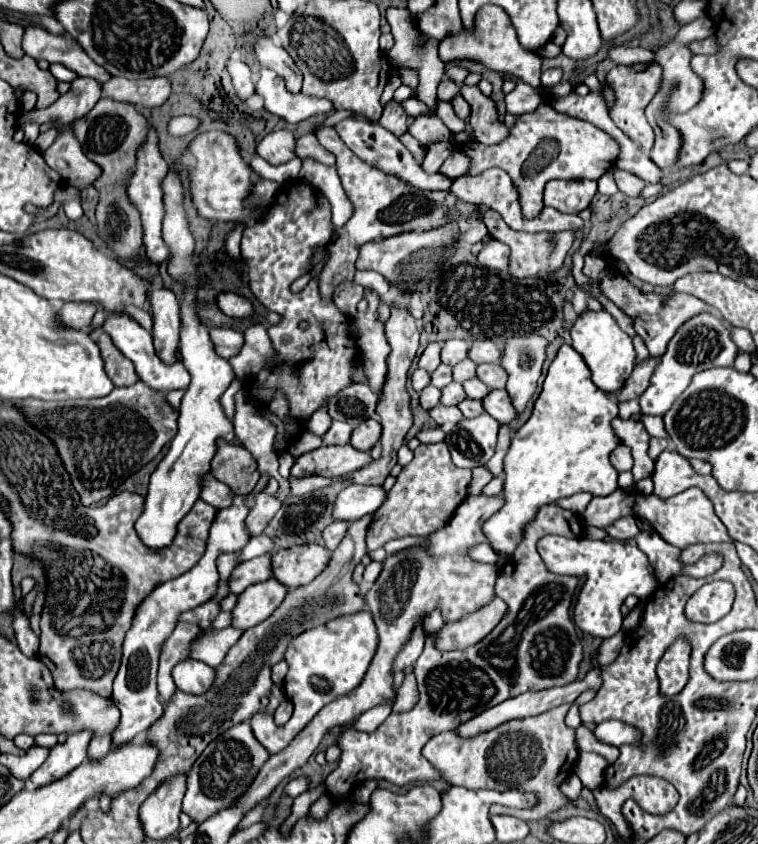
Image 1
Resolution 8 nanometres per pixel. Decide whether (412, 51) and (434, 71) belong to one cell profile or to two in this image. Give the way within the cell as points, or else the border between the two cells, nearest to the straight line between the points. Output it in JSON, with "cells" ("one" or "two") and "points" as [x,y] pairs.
{"cells":"one","points":[[427,58]]}

